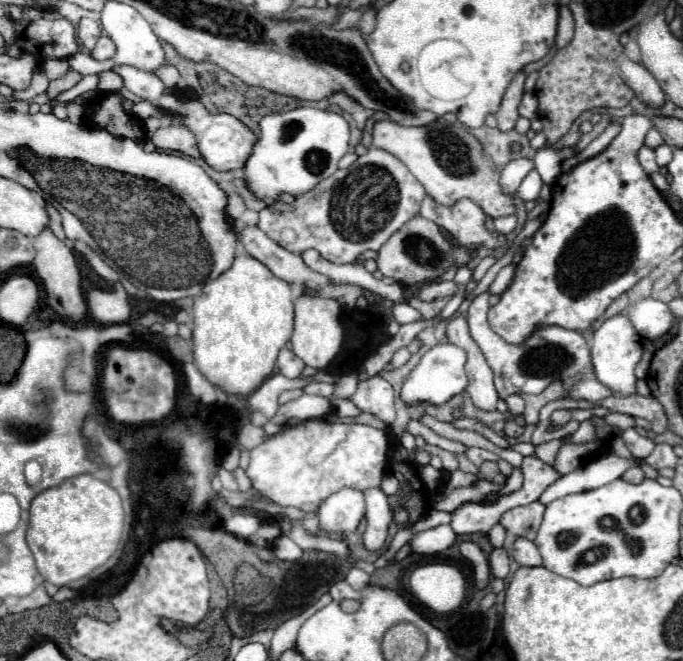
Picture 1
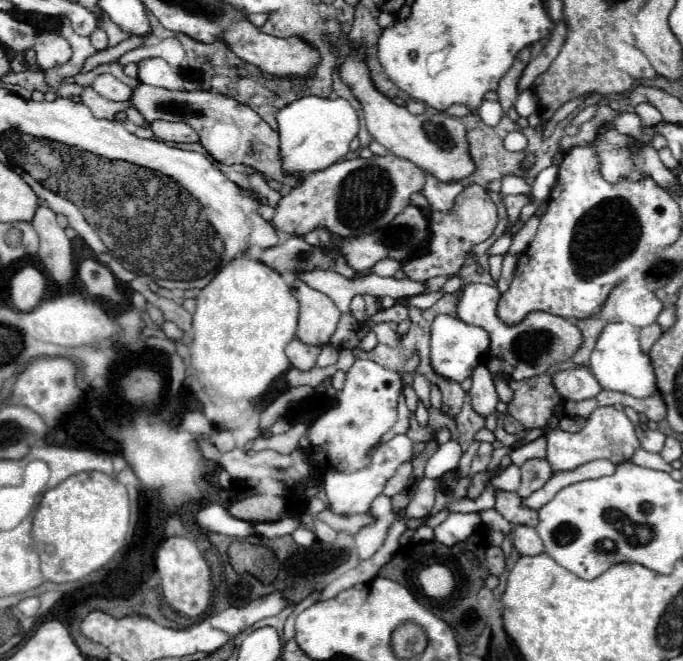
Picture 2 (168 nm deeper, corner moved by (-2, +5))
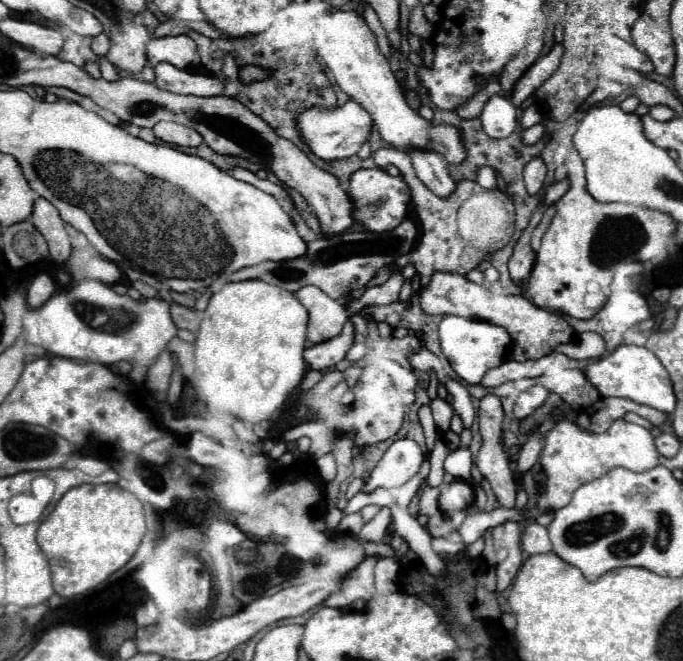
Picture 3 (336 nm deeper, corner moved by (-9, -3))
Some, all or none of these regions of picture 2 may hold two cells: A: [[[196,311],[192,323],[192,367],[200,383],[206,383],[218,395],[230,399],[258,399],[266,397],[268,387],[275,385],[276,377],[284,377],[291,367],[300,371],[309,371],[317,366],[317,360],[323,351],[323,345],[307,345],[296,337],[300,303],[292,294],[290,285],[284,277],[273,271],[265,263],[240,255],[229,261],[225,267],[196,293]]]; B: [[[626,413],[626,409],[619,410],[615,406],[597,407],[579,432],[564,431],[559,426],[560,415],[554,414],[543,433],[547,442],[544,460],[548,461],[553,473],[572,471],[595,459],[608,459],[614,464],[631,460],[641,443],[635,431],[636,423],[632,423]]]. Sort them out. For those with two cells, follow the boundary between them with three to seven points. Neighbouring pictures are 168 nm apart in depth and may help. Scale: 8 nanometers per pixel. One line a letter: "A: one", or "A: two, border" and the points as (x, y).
A: two, border (297, 339), (295, 337), (284, 348), (285, 355), (291, 366)
B: one

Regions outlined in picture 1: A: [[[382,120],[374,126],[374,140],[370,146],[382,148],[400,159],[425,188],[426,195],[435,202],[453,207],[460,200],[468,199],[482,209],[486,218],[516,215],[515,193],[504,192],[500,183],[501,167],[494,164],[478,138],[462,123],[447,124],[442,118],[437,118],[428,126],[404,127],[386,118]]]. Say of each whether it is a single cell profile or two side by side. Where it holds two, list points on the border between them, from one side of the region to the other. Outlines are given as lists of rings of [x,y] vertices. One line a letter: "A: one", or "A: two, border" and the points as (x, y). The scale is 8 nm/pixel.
A: one

